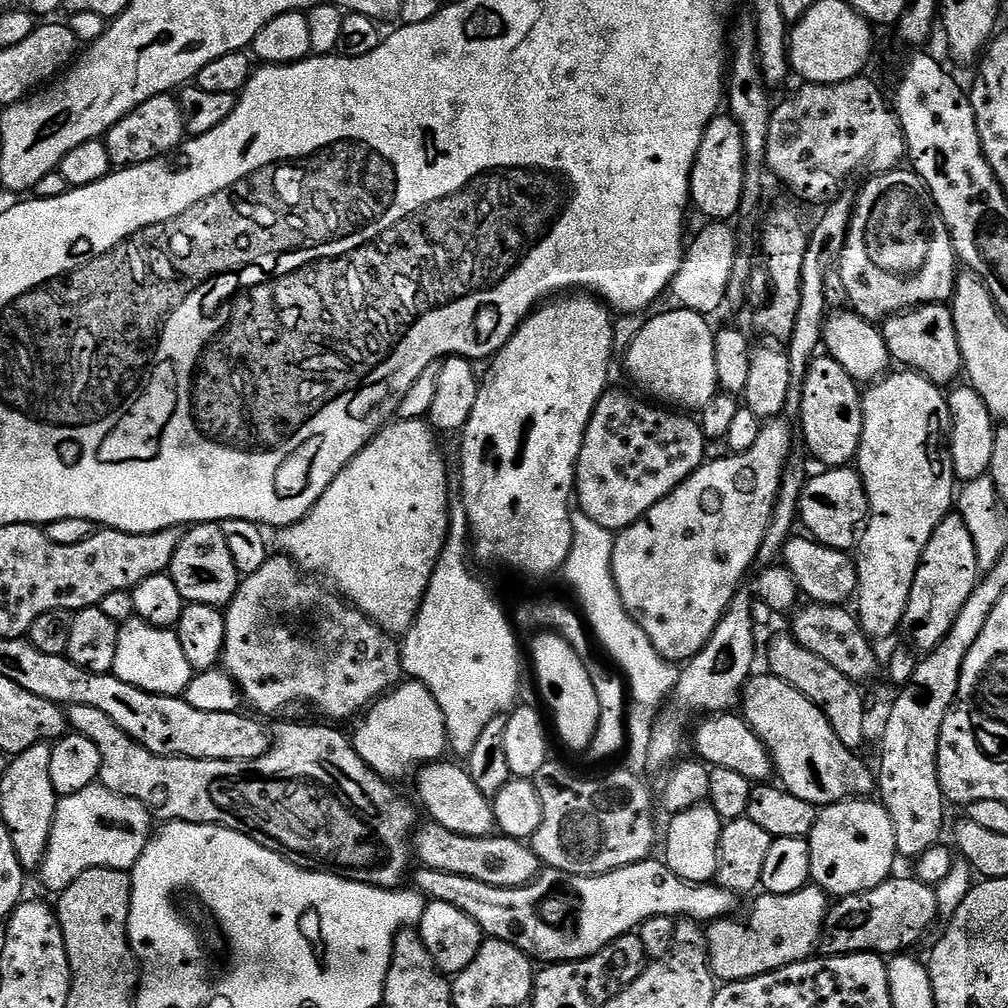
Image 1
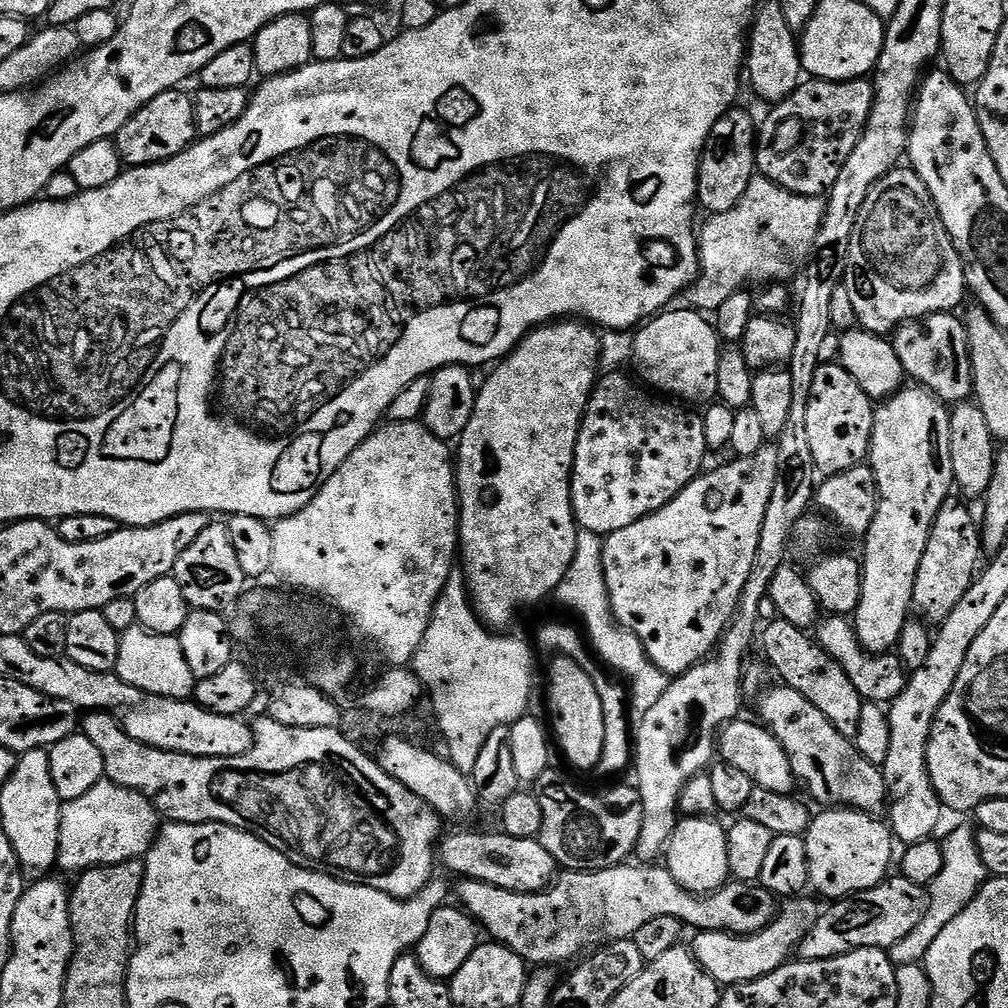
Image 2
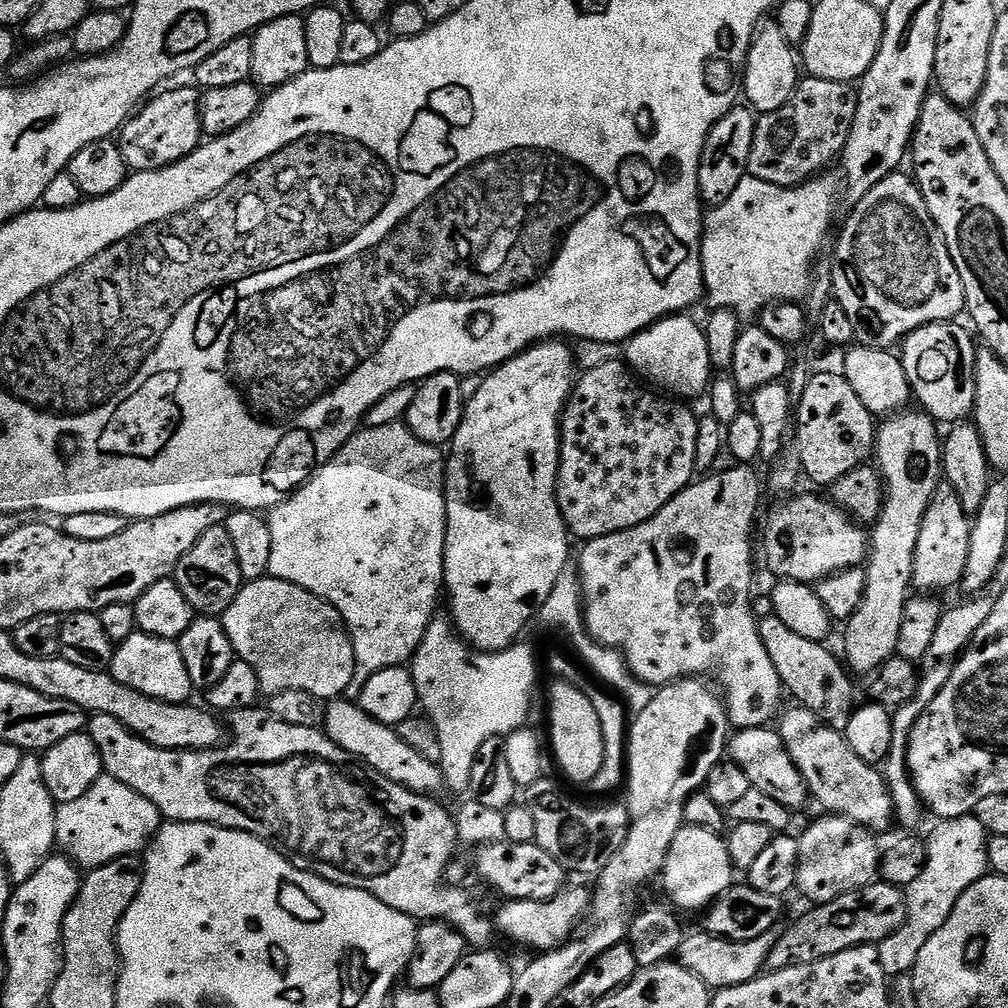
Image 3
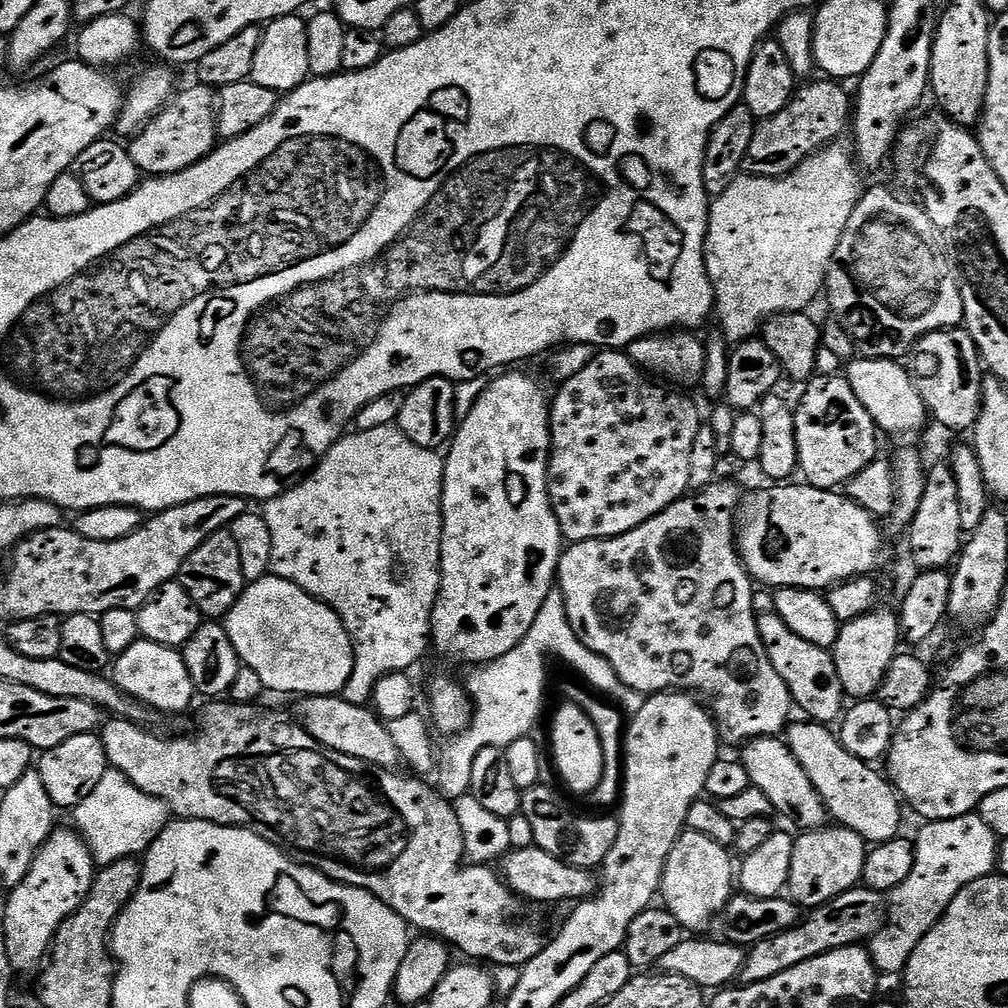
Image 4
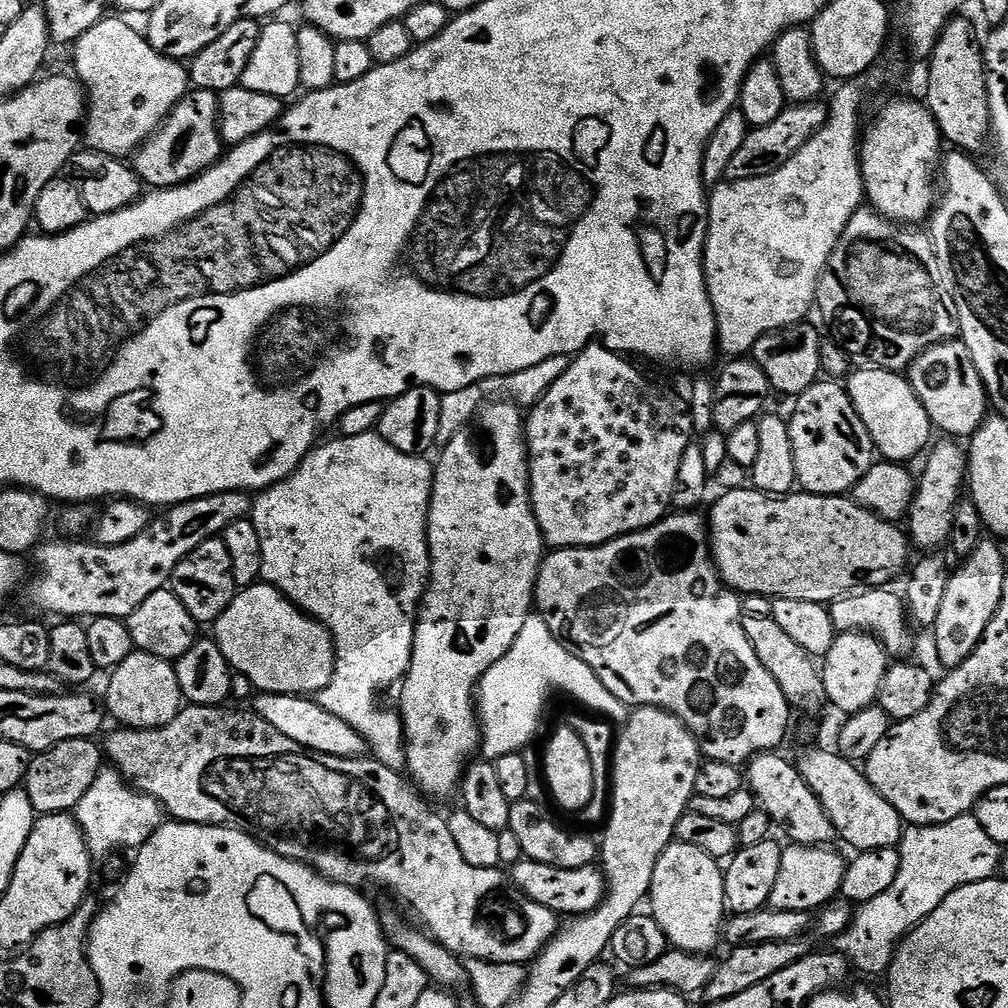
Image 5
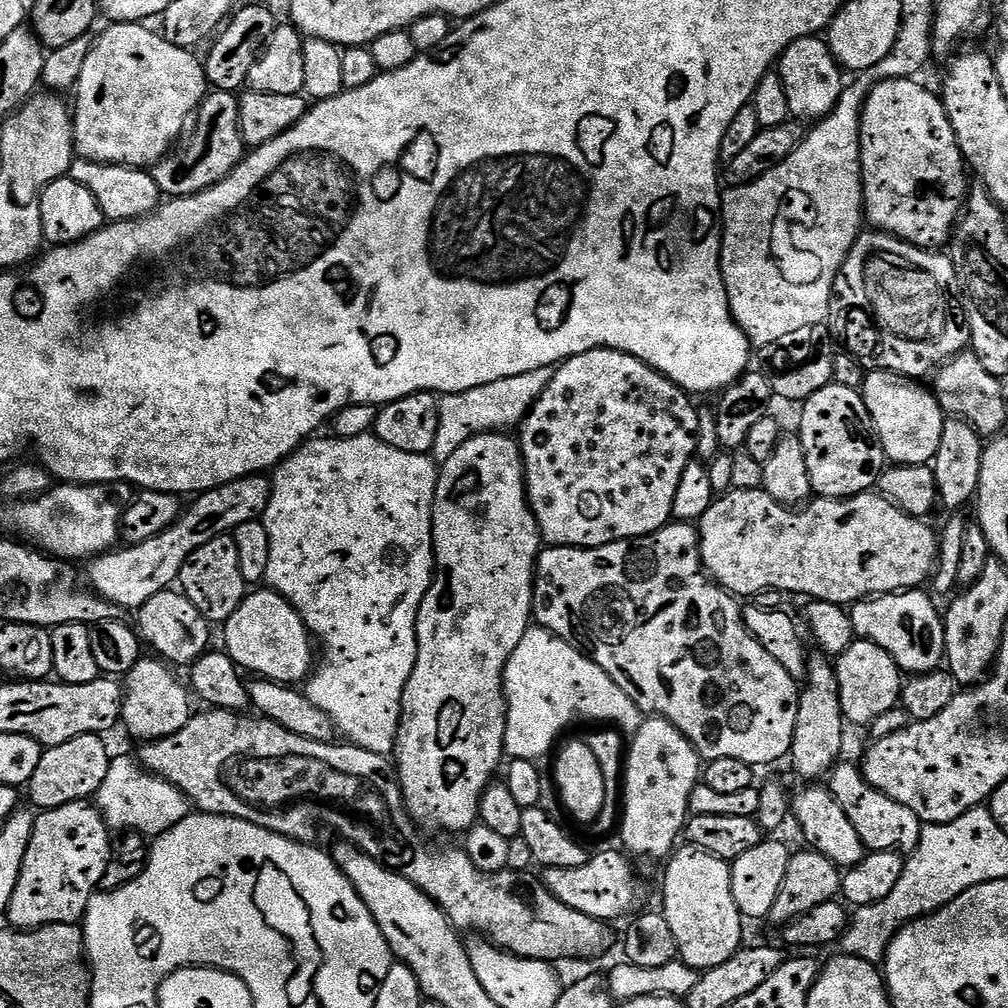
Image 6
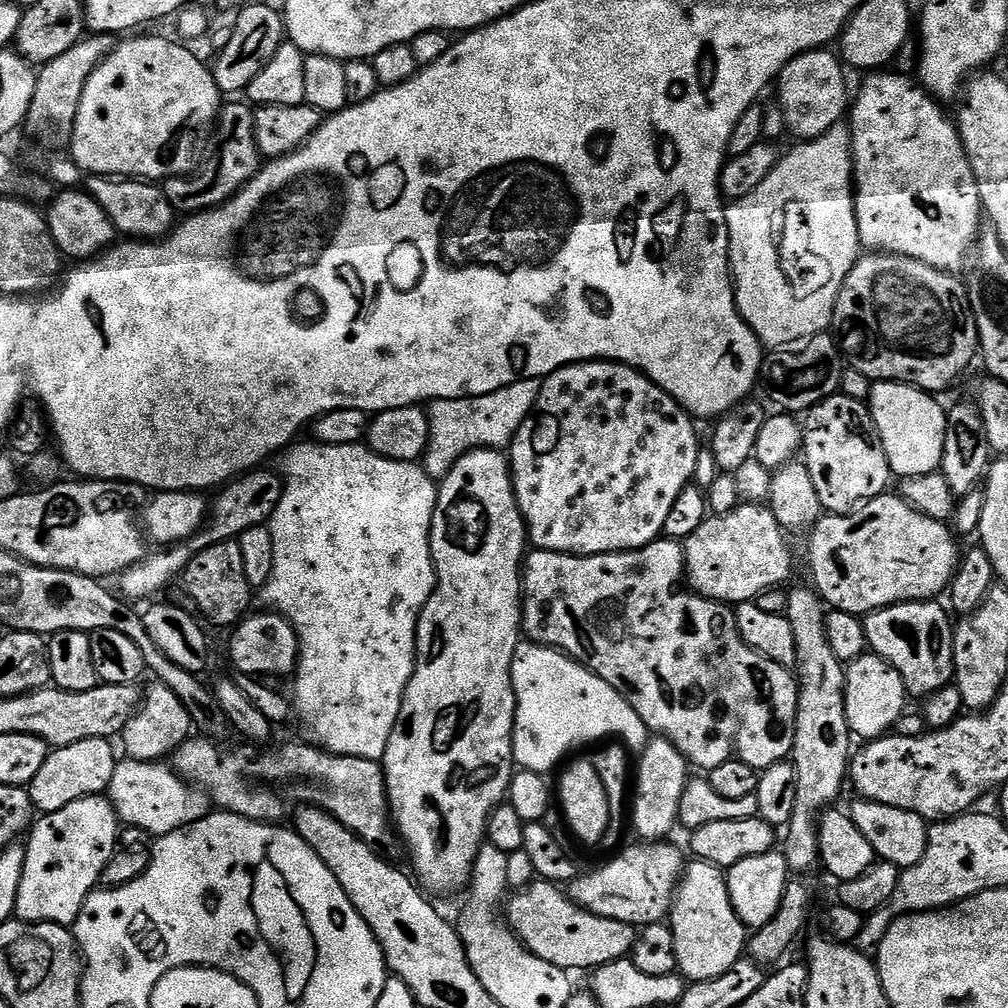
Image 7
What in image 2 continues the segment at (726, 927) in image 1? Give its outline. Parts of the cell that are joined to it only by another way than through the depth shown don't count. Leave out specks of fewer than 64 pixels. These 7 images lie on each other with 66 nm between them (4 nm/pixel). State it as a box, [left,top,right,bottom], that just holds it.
[690,900,818,986]

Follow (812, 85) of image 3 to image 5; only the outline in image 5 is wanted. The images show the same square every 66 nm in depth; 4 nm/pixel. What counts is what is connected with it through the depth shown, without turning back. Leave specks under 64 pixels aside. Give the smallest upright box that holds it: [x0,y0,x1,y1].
[728,102,830,180]

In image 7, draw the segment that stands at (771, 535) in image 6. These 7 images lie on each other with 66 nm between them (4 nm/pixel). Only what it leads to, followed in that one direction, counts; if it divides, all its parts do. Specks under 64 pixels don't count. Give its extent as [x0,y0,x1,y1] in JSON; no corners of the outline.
[683,494,958,617]

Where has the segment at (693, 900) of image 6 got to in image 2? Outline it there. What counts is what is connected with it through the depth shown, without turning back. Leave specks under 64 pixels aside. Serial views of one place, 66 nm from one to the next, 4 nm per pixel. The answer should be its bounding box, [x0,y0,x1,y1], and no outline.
[666,816,729,896]

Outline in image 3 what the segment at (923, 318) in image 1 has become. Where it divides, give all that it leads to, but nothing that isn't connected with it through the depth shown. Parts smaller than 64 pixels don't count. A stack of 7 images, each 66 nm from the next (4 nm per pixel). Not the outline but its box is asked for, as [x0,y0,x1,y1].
[898,322,978,426]

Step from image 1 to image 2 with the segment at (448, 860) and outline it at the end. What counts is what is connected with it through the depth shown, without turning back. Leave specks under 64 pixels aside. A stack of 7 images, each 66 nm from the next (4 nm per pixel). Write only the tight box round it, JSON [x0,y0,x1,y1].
[438,830,558,894]

